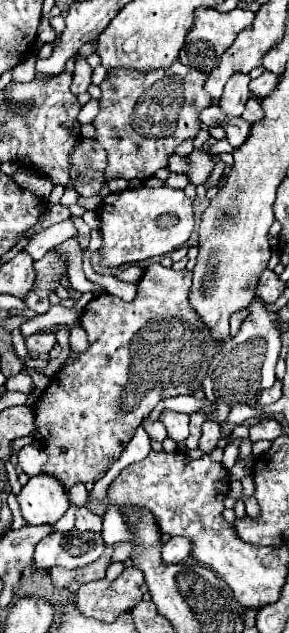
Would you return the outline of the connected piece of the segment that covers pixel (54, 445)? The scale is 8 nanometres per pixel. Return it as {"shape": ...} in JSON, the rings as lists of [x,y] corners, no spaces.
{"shape":[[[154,263],[144,271],[134,301],[126,303],[116,295],[104,293],[84,307],[80,325],[88,333],[90,349],[80,353],[74,363],[64,365],[34,405],[34,425],[38,435],[42,435],[42,447],[48,453],[46,471],[52,473],[66,489],[74,483],[100,479],[120,457],[142,419],[146,419],[160,401],[176,395],[192,395],[202,389],[202,381],[220,349],[220,343],[212,337],[210,327],[190,305],[190,285],[192,273],[188,269],[174,271],[172,267]]]}

